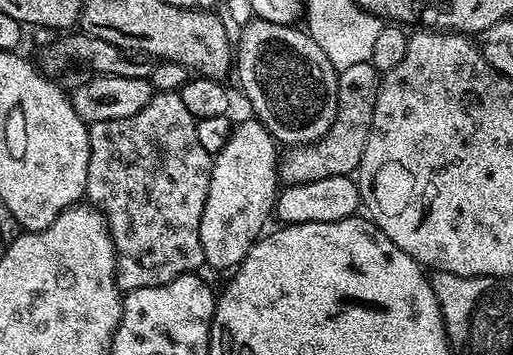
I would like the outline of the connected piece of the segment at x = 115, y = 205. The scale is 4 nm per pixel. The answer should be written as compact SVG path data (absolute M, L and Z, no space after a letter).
M95 74L87 83L69 92L70 104L81 119L102 119L110 107L114 119L91 122L90 156L85 198L106 216L106 224L114 242L114 269L122 289L141 287L153 271L194 273L205 264L200 245L200 217L208 197L212 157L196 138L196 120L180 101L177 91L155 92L149 79L133 79L116 75Z

